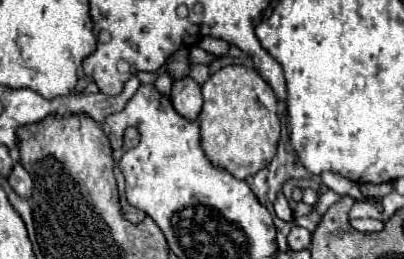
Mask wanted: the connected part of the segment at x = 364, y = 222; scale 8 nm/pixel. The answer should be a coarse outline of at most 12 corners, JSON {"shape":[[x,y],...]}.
{"shape":[[351,219],[361,233],[379,233],[385,227],[379,219]]}

